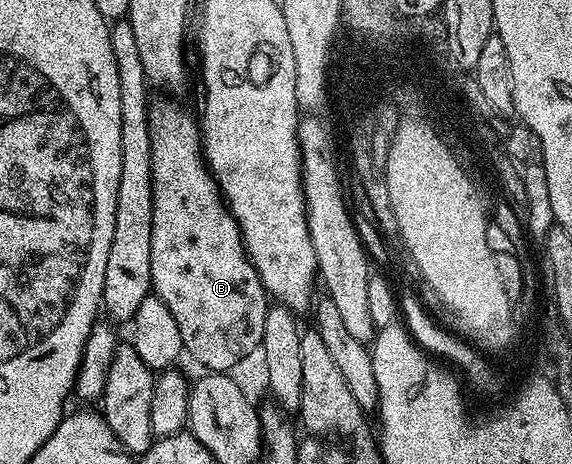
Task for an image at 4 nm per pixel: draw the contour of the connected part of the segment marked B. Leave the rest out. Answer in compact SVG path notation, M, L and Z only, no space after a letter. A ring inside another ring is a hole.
M161 102L152 107L149 112L149 136L151 140L151 172L153 173L153 223L151 224L151 284L152 293L167 306L167 312L175 318L175 324L179 324L179 336L181 345L186 355L190 354L199 365L205 366L209 372L229 372L237 366L249 353L260 347L263 340L263 320L267 318L267 312L271 305L271 299L265 292L265 286L261 283L261 277L249 254L245 250L245 242L241 239L241 229L237 226L233 213L222 195L213 173L209 171L209 165L205 162L203 143L201 141L201 128L196 117L193 118L181 106L173 102Z

